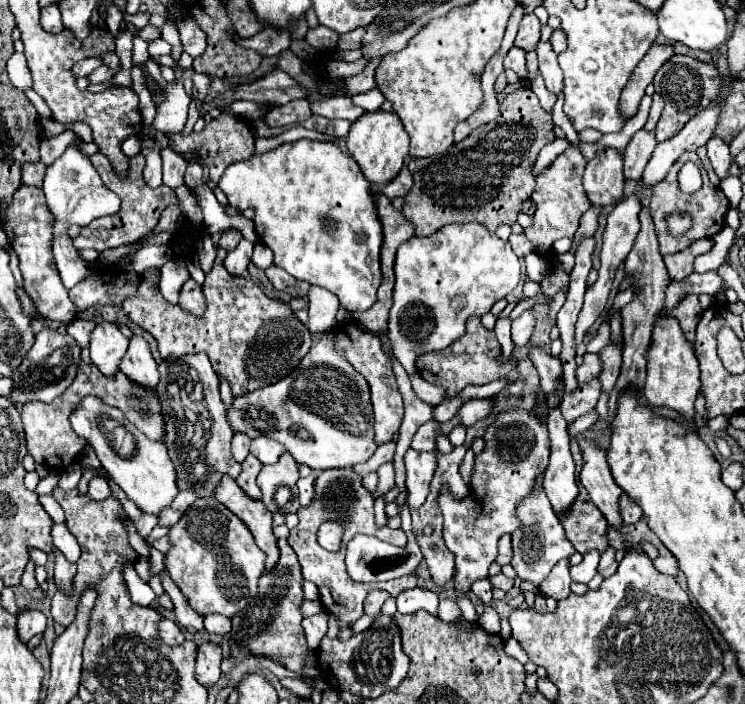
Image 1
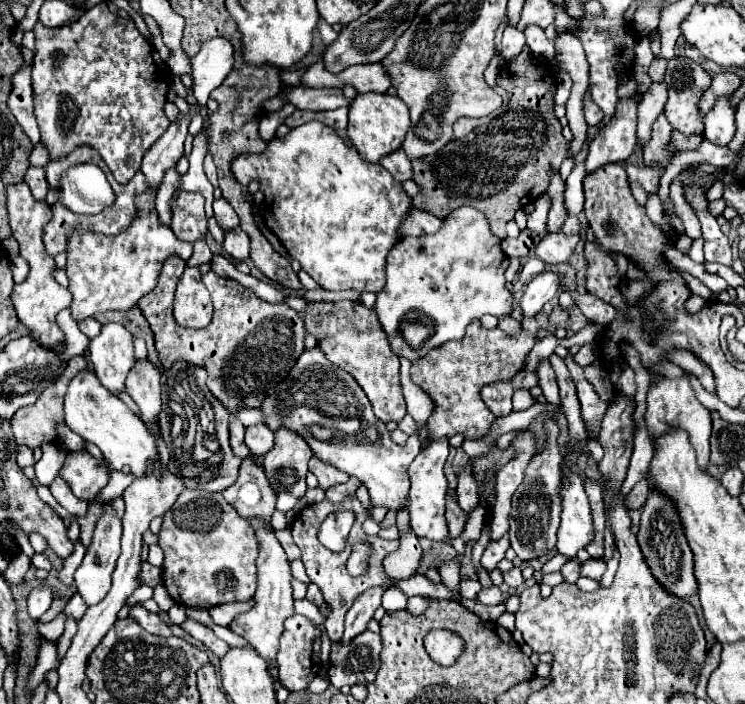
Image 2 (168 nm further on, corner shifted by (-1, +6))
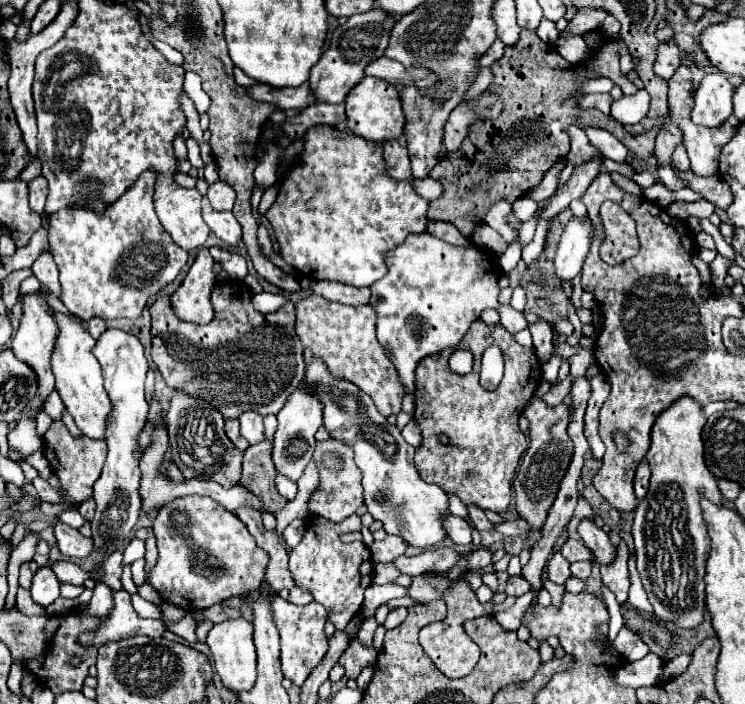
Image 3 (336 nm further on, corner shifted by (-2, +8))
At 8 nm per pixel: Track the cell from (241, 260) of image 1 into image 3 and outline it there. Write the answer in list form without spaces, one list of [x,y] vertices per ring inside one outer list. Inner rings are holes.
[[[203,197],[203,221],[211,227],[211,231],[229,245],[241,241],[241,225],[233,217],[231,211],[215,211],[207,197]]]

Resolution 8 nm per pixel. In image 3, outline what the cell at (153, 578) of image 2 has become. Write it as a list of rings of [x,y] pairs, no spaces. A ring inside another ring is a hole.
[[[145,583],[145,585],[141,585],[141,587],[137,589],[137,593],[139,593],[145,601],[149,601],[149,603],[153,603],[153,605],[159,605],[159,603],[161,603],[159,593],[157,593],[153,587],[149,587],[147,583]]]

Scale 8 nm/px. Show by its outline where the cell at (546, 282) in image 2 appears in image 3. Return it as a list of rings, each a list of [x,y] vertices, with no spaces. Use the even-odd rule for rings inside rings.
[[[573,217],[557,245],[555,253],[555,277],[575,279],[581,273],[585,257],[593,239],[593,225],[589,217]]]

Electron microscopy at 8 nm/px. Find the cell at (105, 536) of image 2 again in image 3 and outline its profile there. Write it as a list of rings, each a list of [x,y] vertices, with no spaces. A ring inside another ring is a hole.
[[[107,329],[97,339],[91,353],[101,363],[105,391],[111,399],[111,413],[107,417],[107,427],[105,427],[107,459],[105,459],[101,477],[93,485],[93,499],[97,503],[97,509],[95,509],[91,527],[93,527],[95,549],[105,549],[107,553],[111,553],[113,549],[121,547],[123,539],[127,539],[127,535],[135,529],[135,523],[141,511],[139,461],[141,461],[143,449],[139,447],[139,433],[143,431],[147,423],[147,413],[149,413],[149,405],[143,393],[149,365],[143,355],[143,345],[139,343],[139,339],[121,329]]]

